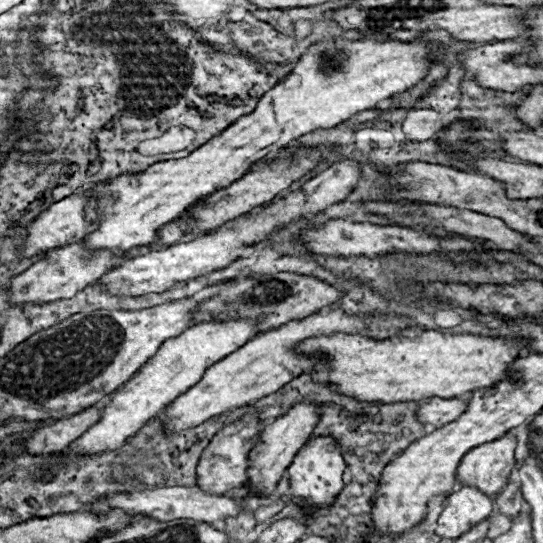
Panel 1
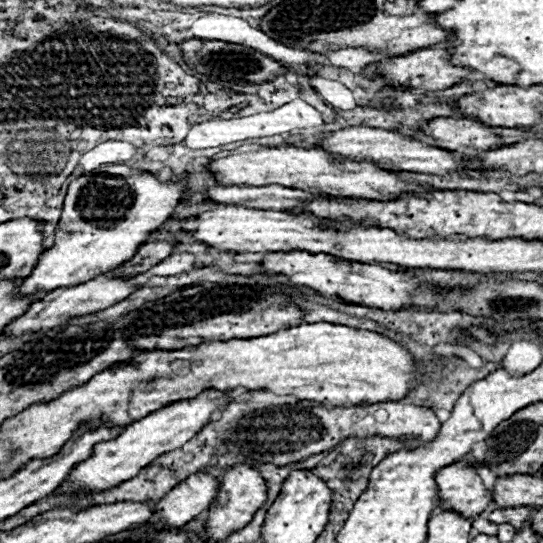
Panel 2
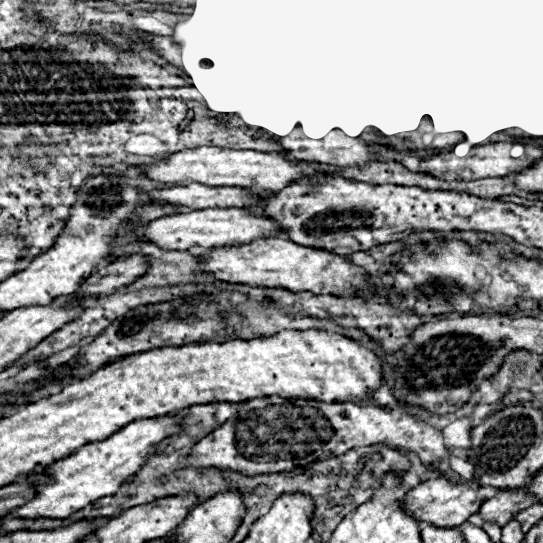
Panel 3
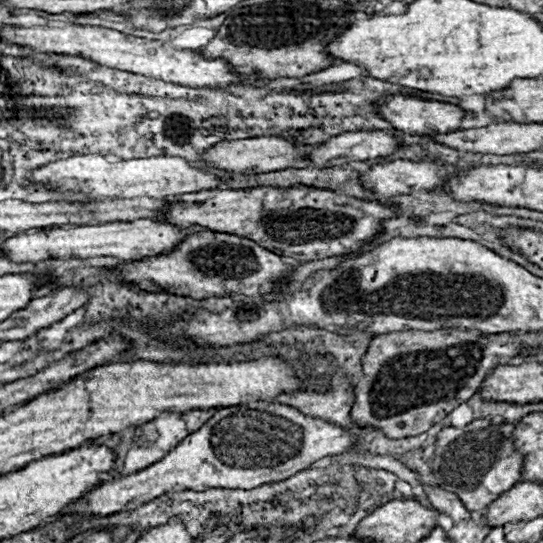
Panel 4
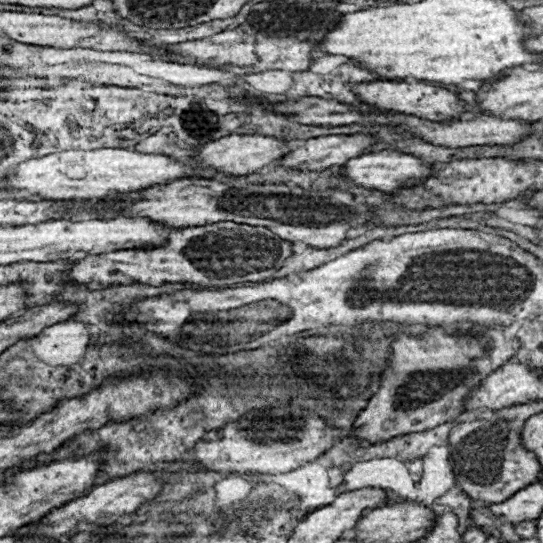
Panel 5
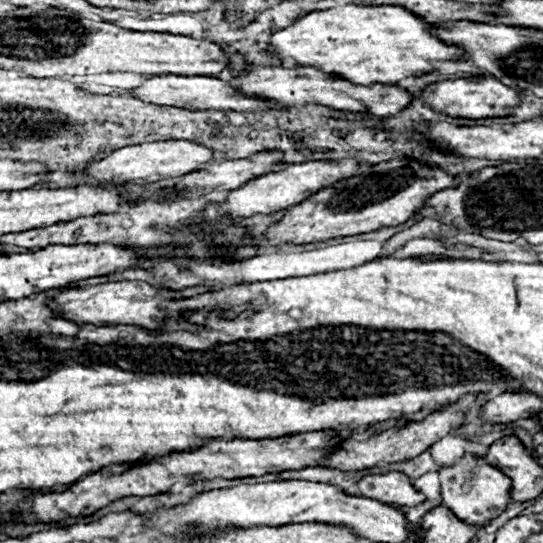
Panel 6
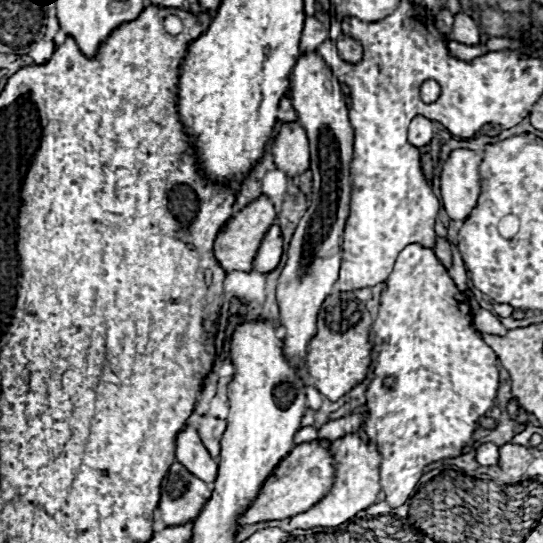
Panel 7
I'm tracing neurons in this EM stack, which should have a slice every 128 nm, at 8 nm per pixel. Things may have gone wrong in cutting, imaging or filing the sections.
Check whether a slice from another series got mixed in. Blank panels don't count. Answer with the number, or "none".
7

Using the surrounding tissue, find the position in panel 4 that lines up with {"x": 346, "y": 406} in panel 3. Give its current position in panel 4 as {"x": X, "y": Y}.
{"x": 323, "y": 414}

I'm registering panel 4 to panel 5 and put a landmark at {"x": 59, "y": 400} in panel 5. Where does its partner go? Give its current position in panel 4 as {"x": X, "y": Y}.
{"x": 36, "y": 408}

